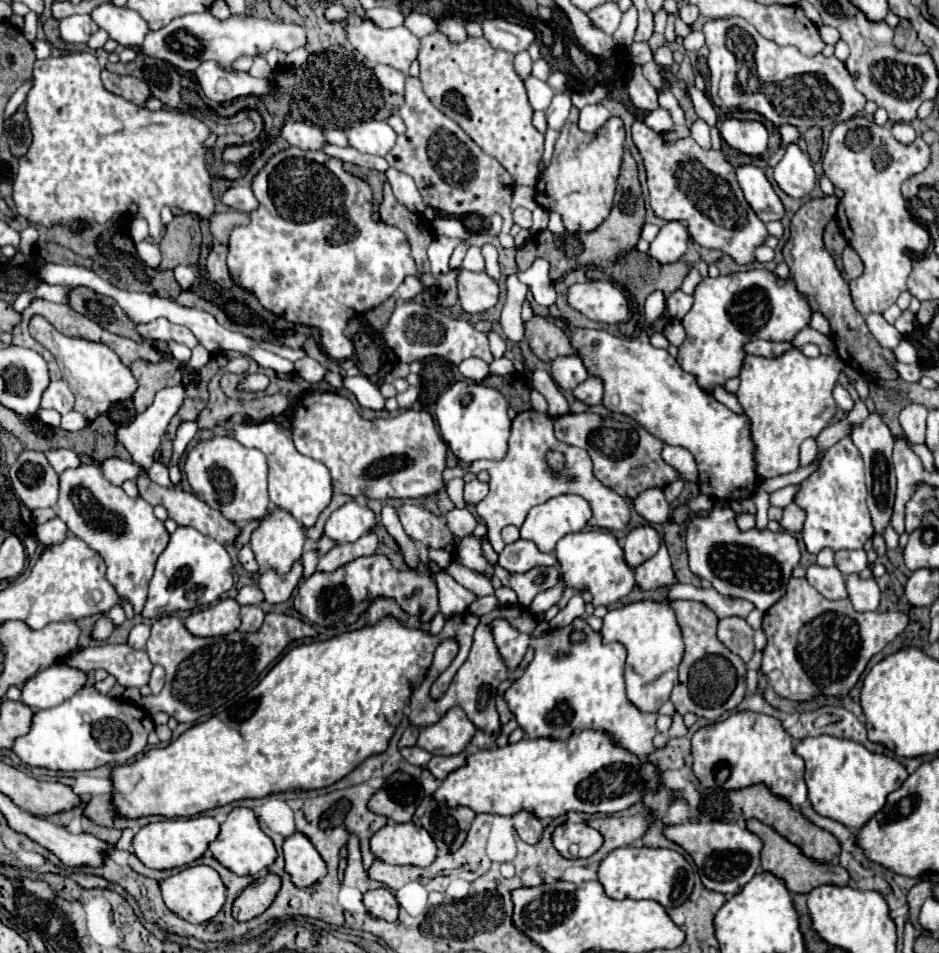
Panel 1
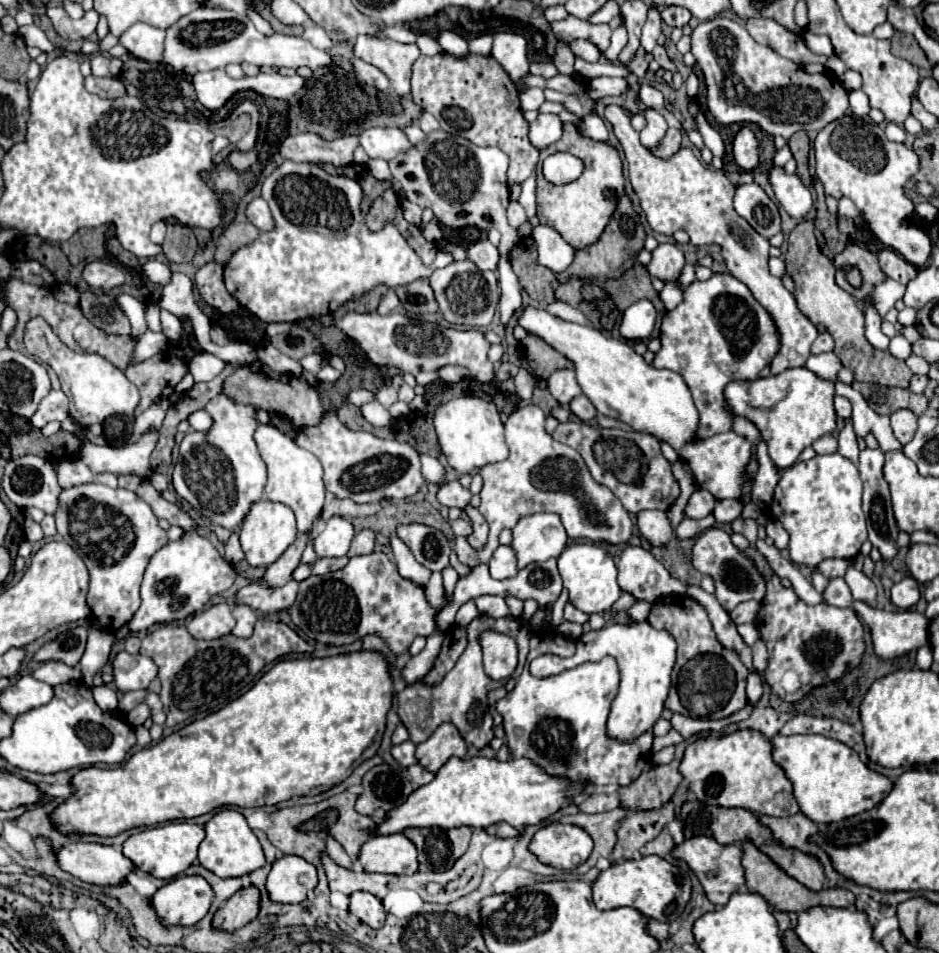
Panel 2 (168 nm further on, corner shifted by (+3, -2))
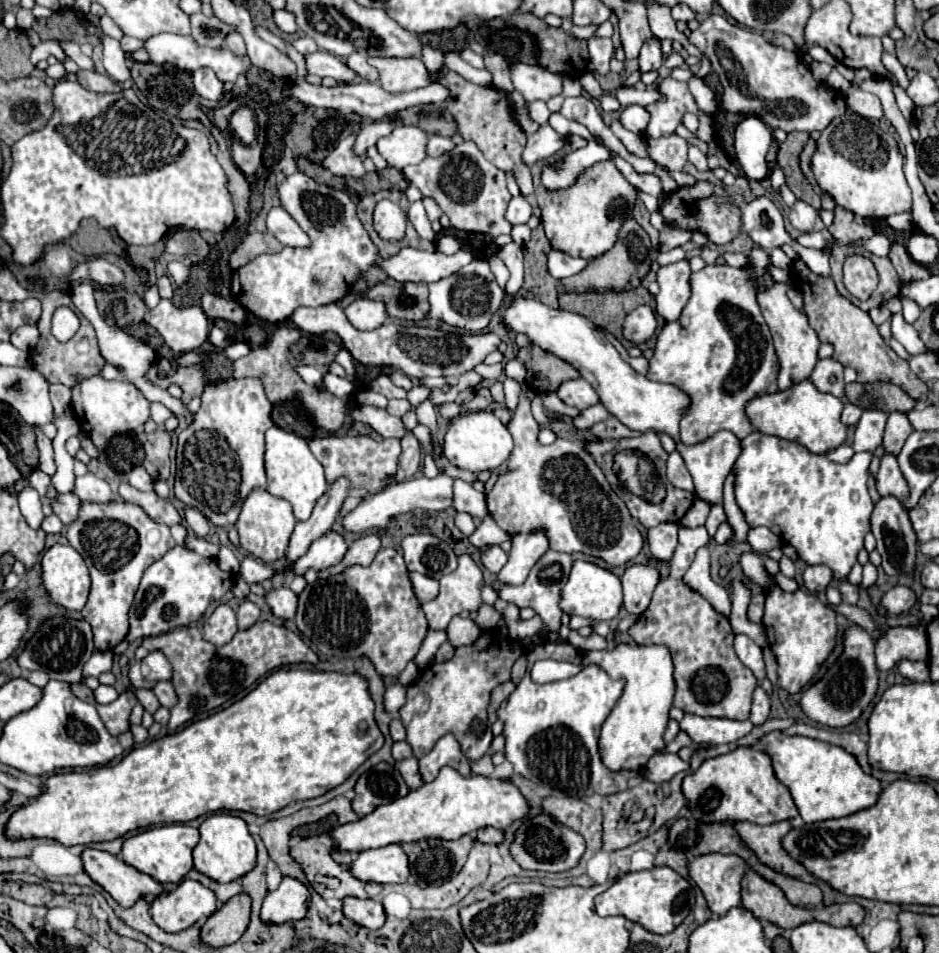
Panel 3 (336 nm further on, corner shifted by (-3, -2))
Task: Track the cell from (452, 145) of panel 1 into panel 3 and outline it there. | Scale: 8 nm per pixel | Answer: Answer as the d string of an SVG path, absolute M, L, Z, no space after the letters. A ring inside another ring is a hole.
M463 142L455 146L451 154L441 154L439 158L427 156L419 164L405 166L401 172L409 184L419 188L423 198L433 198L441 206L453 228L481 232L493 238L499 234L511 234L513 226L505 220L507 202L511 200L507 190L507 176L481 154L475 142Z

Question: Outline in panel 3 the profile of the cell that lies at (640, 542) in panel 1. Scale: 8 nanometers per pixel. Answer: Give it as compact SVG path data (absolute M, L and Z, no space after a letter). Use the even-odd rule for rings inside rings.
M631 564L623 576L623 606L629 614L643 614L651 602L651 594L659 584L661 574L655 564Z

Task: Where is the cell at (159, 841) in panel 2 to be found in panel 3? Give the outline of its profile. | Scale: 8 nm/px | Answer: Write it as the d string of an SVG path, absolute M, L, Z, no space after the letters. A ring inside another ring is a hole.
M187 824L157 826L157 828L151 828L127 838L121 850L121 858L129 866L155 878L157 882L177 884L193 868L193 848L197 844L199 844L199 830L193 826L187 826Z

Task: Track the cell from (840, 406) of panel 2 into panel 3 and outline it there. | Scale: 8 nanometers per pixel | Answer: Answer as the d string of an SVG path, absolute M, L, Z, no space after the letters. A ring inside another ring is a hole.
M845 404L845 408L843 408L843 414L841 414L841 420L843 420L843 424L847 424L847 426L851 426L851 424L857 424L859 422L859 418L861 418L861 408L859 406L855 406L855 404Z

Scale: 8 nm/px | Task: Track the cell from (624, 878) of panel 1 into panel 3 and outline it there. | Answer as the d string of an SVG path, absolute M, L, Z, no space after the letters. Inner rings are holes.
M655 866L651 870L641 872L627 872L621 878L617 878L609 890L601 892L595 898L595 910L599 916L621 914L627 920L641 924L655 934L667 934L675 930L687 918L693 906L695 906L693 886L689 884L689 880L679 876L669 866Z

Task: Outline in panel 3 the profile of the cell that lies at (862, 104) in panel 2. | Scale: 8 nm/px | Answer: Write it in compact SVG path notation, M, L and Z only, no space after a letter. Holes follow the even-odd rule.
M849 88L845 92L845 104L859 116L869 118L869 120L881 120L883 118L883 108L881 108L881 100L871 94L865 92L861 88Z

